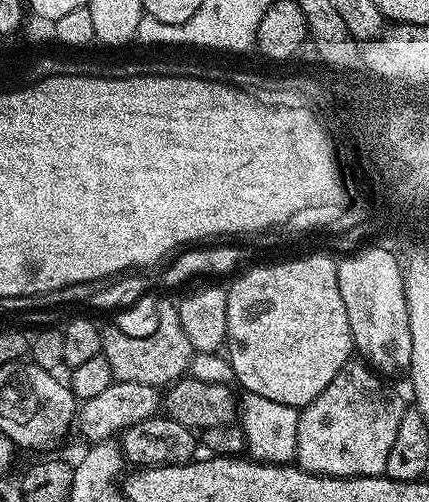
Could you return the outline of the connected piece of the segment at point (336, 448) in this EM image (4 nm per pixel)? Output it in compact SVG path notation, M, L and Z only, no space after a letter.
M351 360L343 366L336 378L300 413L297 430L296 462L306 472L319 476L366 477L385 473L389 451L396 440L400 421L407 410L407 403L386 383L377 371L364 362Z

